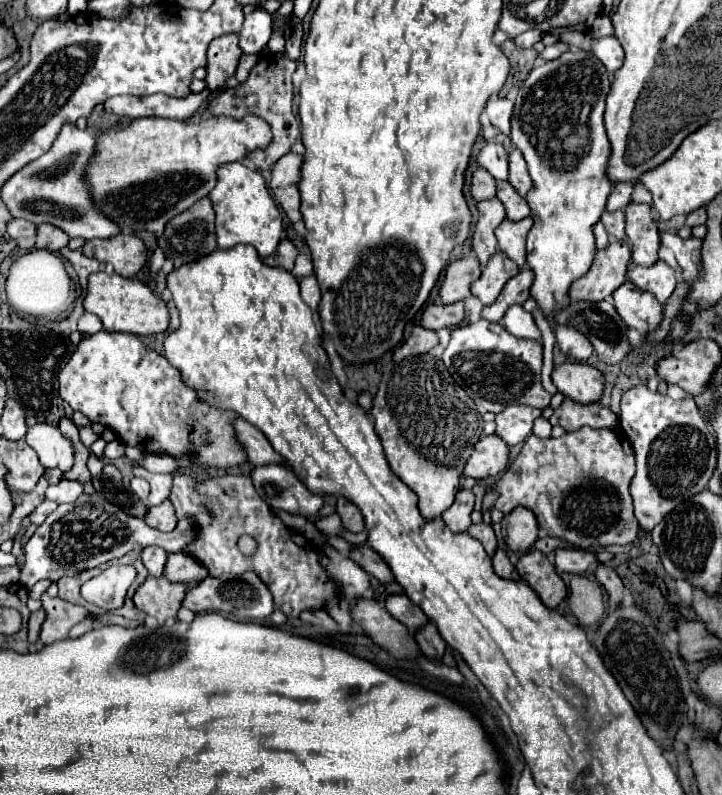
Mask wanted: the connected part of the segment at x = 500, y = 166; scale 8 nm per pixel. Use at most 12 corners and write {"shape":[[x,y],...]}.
{"shape":[[486,144],[478,166],[496,180],[508,178],[508,152],[502,144]]}

